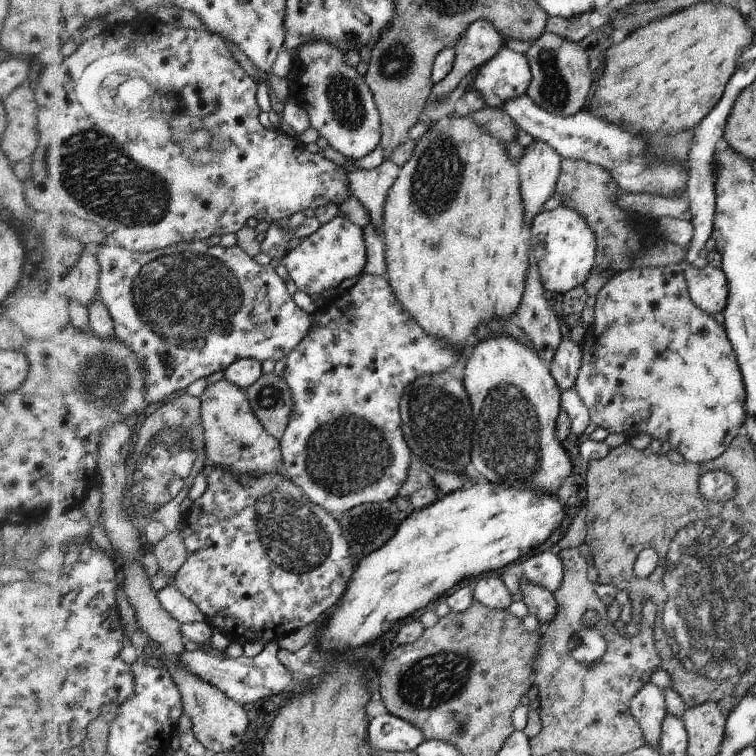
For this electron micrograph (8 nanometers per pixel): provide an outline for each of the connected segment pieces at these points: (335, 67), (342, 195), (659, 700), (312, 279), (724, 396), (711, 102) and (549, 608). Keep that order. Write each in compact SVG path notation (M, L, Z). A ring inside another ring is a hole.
M313 43L299 49L299 56L293 63L291 82L291 94L309 114L309 121L312 128L319 132L319 136L326 138L328 144L338 150L347 159L358 161L366 157L381 144L380 138L380 111L377 109L376 100L373 98L373 91L363 76L360 76L356 68L347 66L342 60L342 55L336 47L326 43Z
M134 24L109 26L110 34L102 32L91 39L84 40L80 45L74 45L69 51L60 57L45 58L38 63L34 75L35 99L38 103L38 144L32 153L30 176L23 180L24 200L27 205L38 213L44 222L59 221L73 227L98 224L110 235L110 239L131 251L151 253L158 249L168 249L169 246L179 245L183 242L204 241L212 236L221 236L239 233L246 226L255 222L281 222L290 219L296 213L314 208L336 204L337 207L346 202L352 196L349 187L348 173L334 162L326 159L322 153L313 153L306 148L306 144L299 138L290 138L278 130L269 130L260 122L262 106L258 102L258 88L260 83L245 68L242 68L238 60L234 58L226 39L208 29L196 28L172 28L172 34L160 34L156 30L142 32ZM172 92L178 98L178 104L172 112L172 118L166 116L164 100L160 96L172 96ZM204 116L214 116L214 128L208 128L208 140L202 144L202 126ZM218 128L226 132L226 138L222 138L222 144L218 142ZM178 170L186 170L184 174L178 174Z
M648 682L629 702L629 711L642 729L645 744L653 749L659 748L661 724L668 714L663 690Z
M340 214L306 237L304 242L292 249L280 263L286 266L297 289L306 292L311 298L316 299L320 293L330 288L343 290L364 272L368 264L364 230Z
M668 265L667 267L646 267L636 266L634 269L628 269L626 272L618 273L610 278L608 282L600 289L597 294L597 303L594 306L595 323L591 328L586 328L585 340L580 345L581 365L579 374L576 377L573 388L577 390L582 402L589 407L591 420L598 427L604 427L610 433L624 432L628 437L636 436L638 433L648 433L653 439L670 442L672 448L676 449L686 461L691 463L703 463L713 461L726 452L726 449L733 442L734 436L738 434L738 428L746 420L744 412L744 382L740 368L736 364L736 355L733 346L730 346L724 327L720 330L720 324L710 316L706 311L690 300L688 283L684 278L682 265Z
M700 2L688 8L651 21L629 33L620 43L604 52L605 64L598 86L590 99L589 113L627 128L633 135L650 136L655 133L677 135L700 124L724 96L725 86L736 70L736 58L742 48L752 44L752 29L740 11L724 4Z
M521 576L521 582L520 591L529 614L539 620L540 627L546 627L558 612L555 596L549 590L525 580L524 576Z

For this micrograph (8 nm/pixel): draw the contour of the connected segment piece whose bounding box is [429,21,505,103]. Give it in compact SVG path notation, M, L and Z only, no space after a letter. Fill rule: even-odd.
M476 21L463 34L455 47L455 61L452 70L433 85L429 102L445 99L457 89L464 78L468 77L474 69L486 65L502 48L504 36L488 21Z

